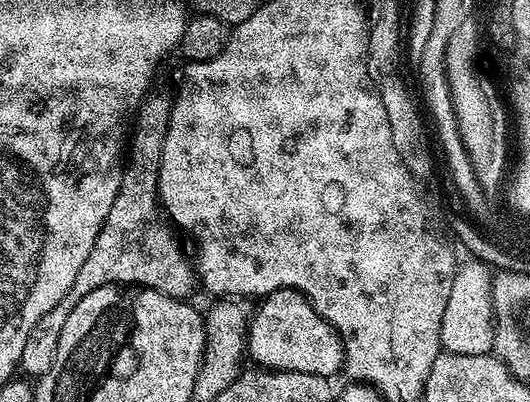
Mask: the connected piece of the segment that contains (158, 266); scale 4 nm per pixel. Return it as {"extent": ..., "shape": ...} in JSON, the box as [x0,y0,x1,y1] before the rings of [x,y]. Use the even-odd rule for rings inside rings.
{"extent":[19,93,198,377],"shape":[[[152,93],[141,103],[134,119],[130,158],[120,177],[118,197],[114,197],[114,205],[110,205],[110,213],[106,213],[106,221],[98,237],[94,237],[94,249],[90,249],[90,257],[86,257],[82,269],[78,269],[74,285],[70,285],[66,297],[62,297],[62,301],[58,301],[58,305],[54,305],[54,309],[50,309],[50,313],[46,313],[42,321],[34,325],[34,329],[30,329],[30,337],[26,337],[26,346],[22,348],[19,365],[19,370],[25,371],[25,376],[39,377],[50,373],[50,365],[54,365],[54,353],[58,349],[58,337],[62,333],[62,325],[66,325],[66,317],[70,317],[74,305],[78,305],[78,301],[82,301],[86,293],[94,293],[94,289],[135,285],[161,291],[163,295],[182,300],[192,297],[188,295],[194,294],[196,287],[198,291],[197,272],[193,264],[192,267],[188,264],[187,257],[176,248],[176,239],[172,236],[173,228],[166,222],[158,202],[160,158],[171,112],[172,99],[169,96]]]}

